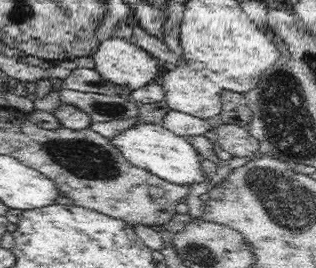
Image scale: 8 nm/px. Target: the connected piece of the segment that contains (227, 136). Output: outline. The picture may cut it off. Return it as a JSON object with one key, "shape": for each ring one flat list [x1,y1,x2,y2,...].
{"shape":[[219,124,216,130,220,146,230,156,252,156,259,150,259,140,254,138,247,127,236,124]]}

